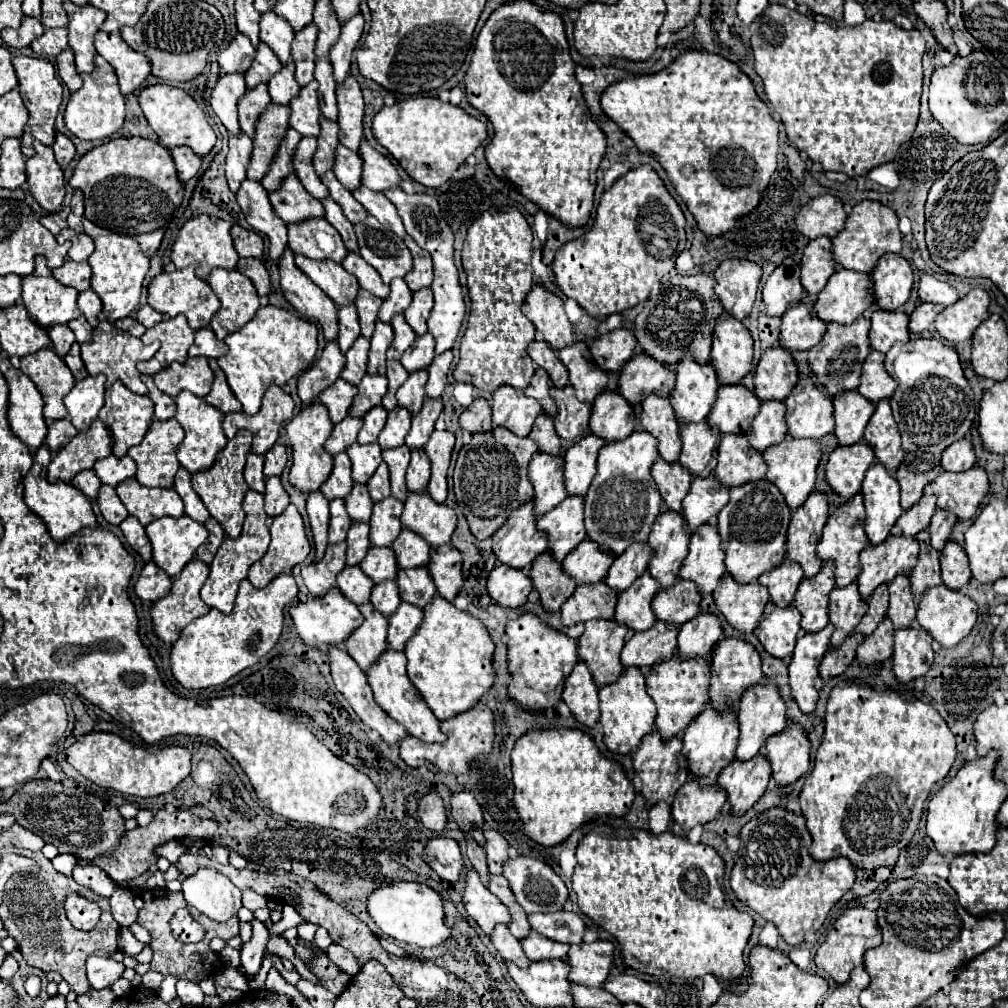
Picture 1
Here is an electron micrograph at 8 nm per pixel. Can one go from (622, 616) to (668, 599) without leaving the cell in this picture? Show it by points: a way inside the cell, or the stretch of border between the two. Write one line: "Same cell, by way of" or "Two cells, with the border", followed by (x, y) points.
Two cells, with the border (657, 621), (656, 617), (653, 615), (651, 605), (653, 599), (657, 596), (657, 593), (661, 589)

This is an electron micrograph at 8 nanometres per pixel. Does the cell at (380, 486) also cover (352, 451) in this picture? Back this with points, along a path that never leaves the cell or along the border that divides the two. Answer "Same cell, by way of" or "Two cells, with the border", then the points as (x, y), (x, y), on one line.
Two cells, with the border (366, 485), (366, 482), (368, 482), (368, 480), (372, 477), (372, 474), (376, 472), (376, 468), (378, 468), (380, 462), (383, 461)

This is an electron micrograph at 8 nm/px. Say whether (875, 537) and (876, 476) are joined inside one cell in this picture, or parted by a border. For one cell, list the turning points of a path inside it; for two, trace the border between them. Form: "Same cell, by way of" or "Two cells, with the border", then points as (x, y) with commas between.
Same cell, by way of (879, 505)

